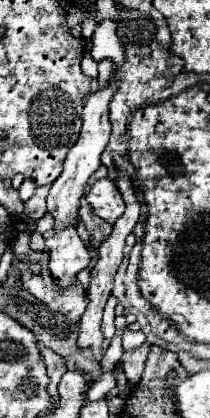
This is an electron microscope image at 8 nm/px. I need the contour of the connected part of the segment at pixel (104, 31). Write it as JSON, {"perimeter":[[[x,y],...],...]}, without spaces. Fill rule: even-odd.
{"perimeter":[[[101,20],[101,22],[97,24],[97,30],[93,32],[91,40],[93,40],[91,56],[95,58],[95,62],[101,62],[101,60],[111,60],[111,62],[113,62],[113,72],[111,72],[111,78],[113,78],[113,74],[115,74],[115,72],[123,66],[123,62],[125,62],[125,46],[123,46],[121,38],[117,36],[117,24],[115,24],[115,22],[111,22],[111,20]]]}

